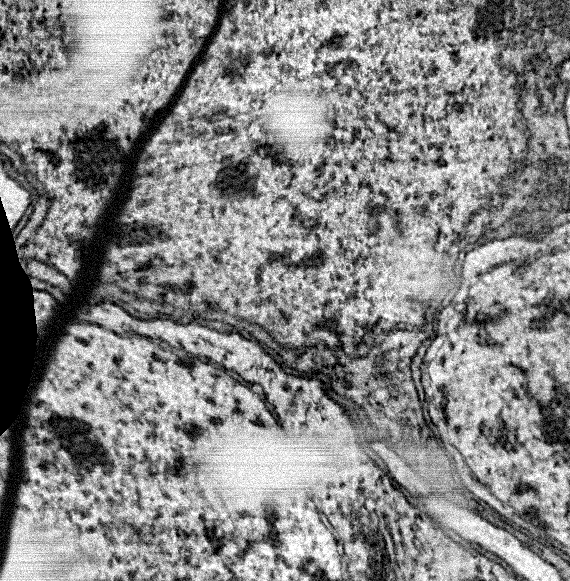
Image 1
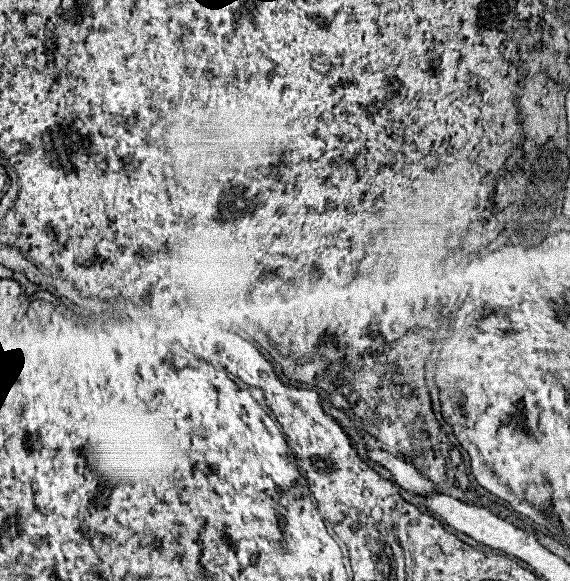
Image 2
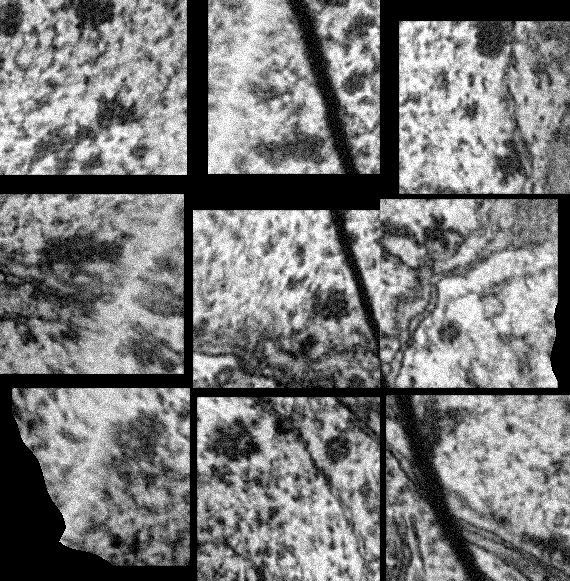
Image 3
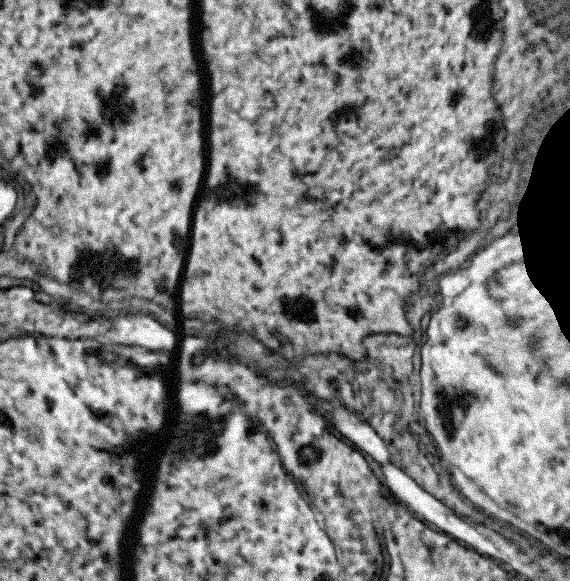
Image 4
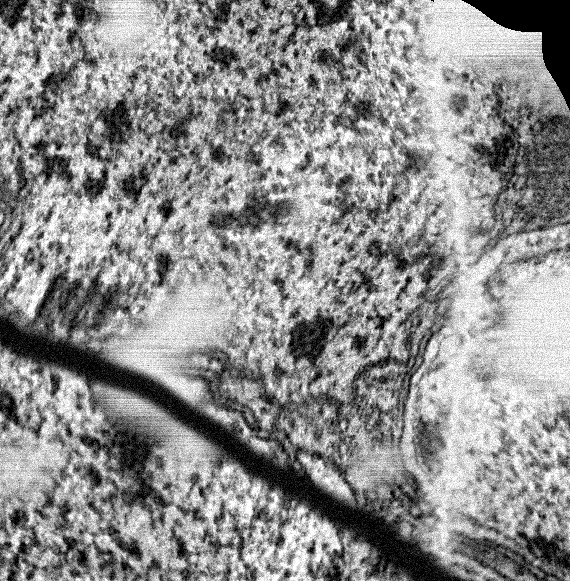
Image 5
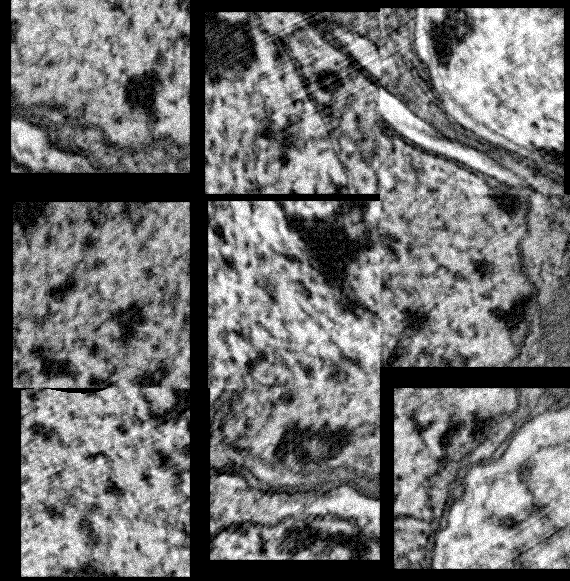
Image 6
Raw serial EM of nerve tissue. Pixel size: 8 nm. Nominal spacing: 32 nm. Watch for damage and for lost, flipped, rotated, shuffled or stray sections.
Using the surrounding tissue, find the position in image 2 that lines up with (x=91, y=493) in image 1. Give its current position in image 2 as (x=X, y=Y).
(x=111, y=514)

